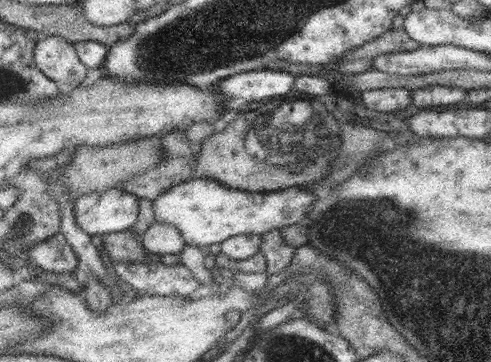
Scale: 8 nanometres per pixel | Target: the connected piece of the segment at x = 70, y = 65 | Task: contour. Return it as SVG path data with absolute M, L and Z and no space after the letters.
M41 37L34 57L43 74L58 84L77 87L87 78L89 67L82 61L74 43L67 37Z

